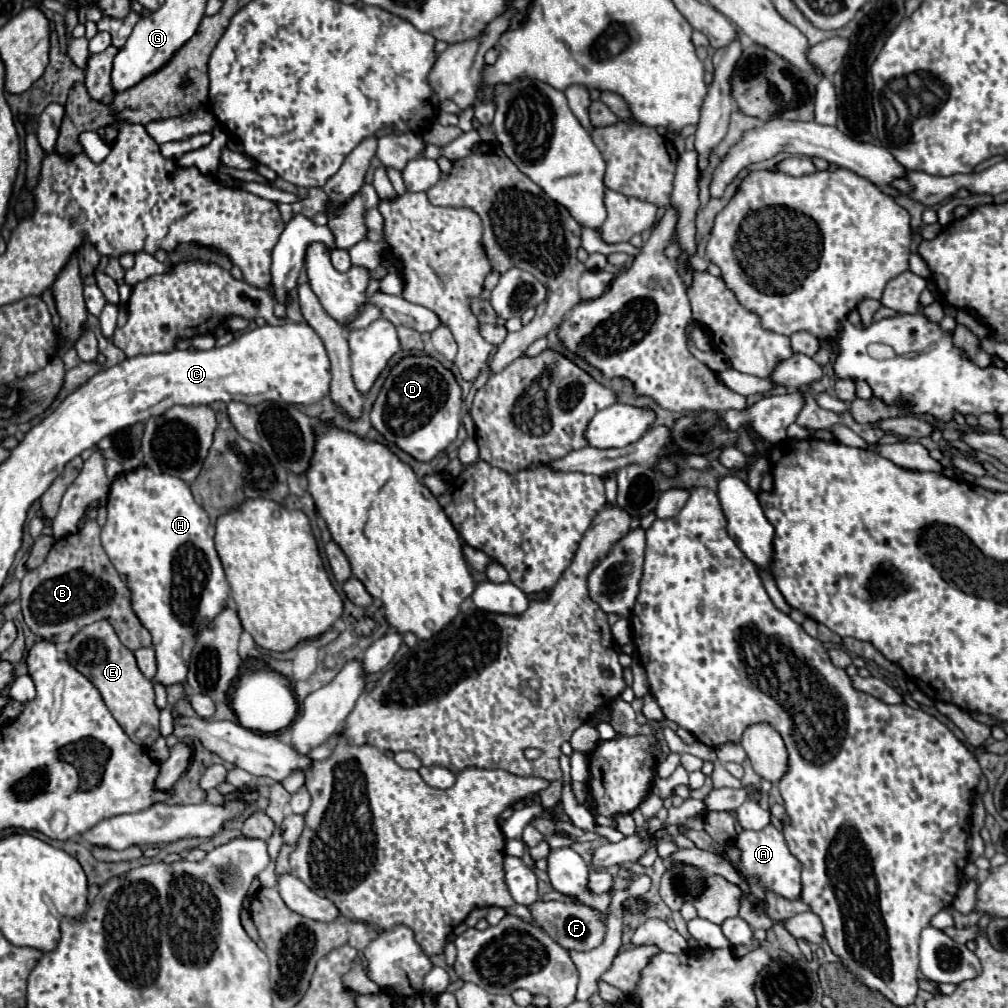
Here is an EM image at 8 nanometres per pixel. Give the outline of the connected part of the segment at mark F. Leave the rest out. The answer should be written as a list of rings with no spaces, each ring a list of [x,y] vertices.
[[[537,901],[531,905],[531,913],[537,921],[537,925],[563,949],[575,949],[575,951],[593,951],[605,941],[607,921],[605,917],[587,907],[587,905],[575,905],[575,903],[563,903],[563,901]]]

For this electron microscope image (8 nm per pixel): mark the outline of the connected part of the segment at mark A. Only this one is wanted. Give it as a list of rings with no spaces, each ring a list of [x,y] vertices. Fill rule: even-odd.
[[[767,825],[767,829],[761,831],[747,831],[743,829],[737,837],[735,837],[735,849],[739,849],[739,859],[735,865],[735,871],[739,875],[741,881],[747,881],[751,877],[757,877],[759,885],[775,895],[781,895],[785,899],[799,899],[803,885],[801,885],[801,869],[803,865],[799,863],[799,859],[789,851],[785,837],[779,829],[775,829],[773,825]]]

